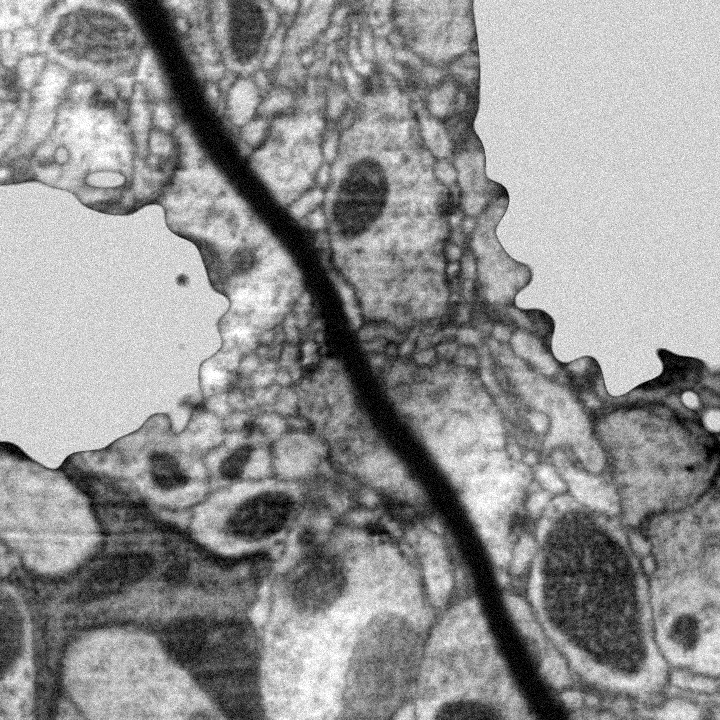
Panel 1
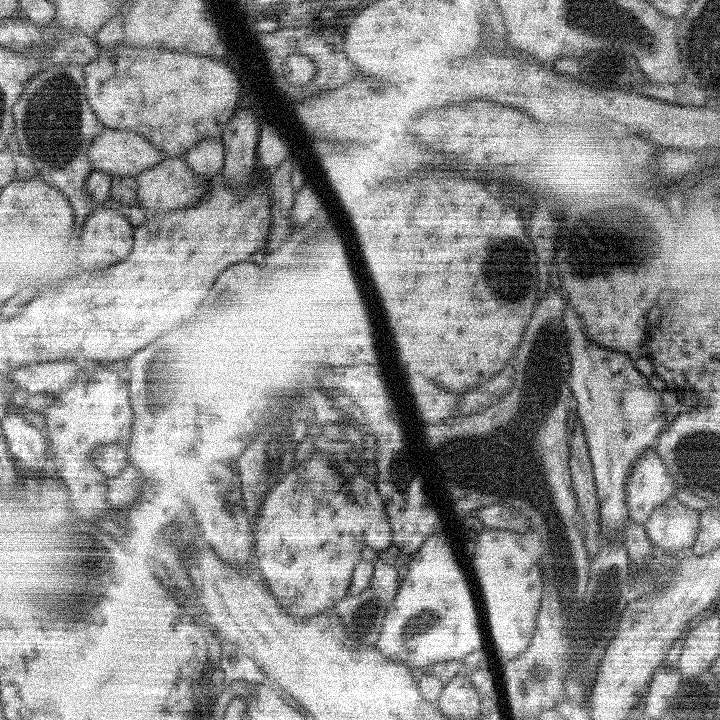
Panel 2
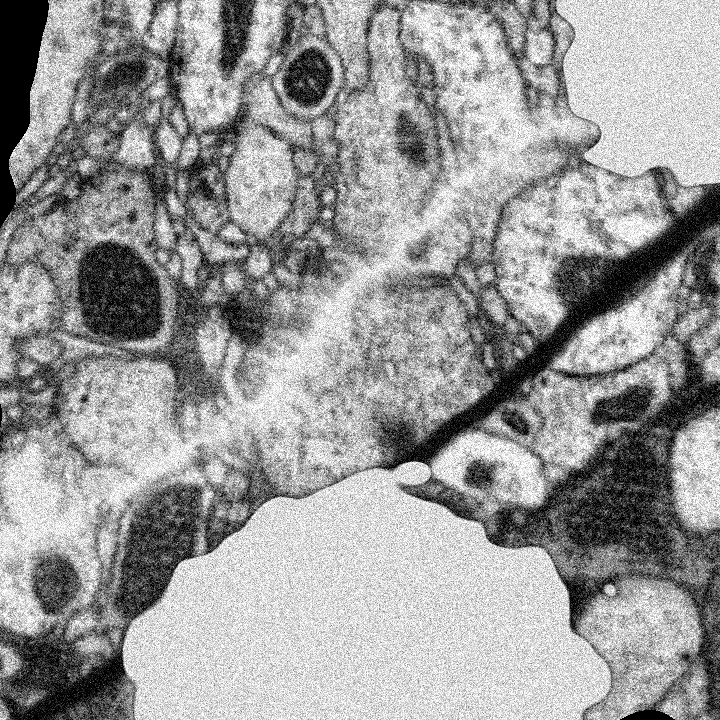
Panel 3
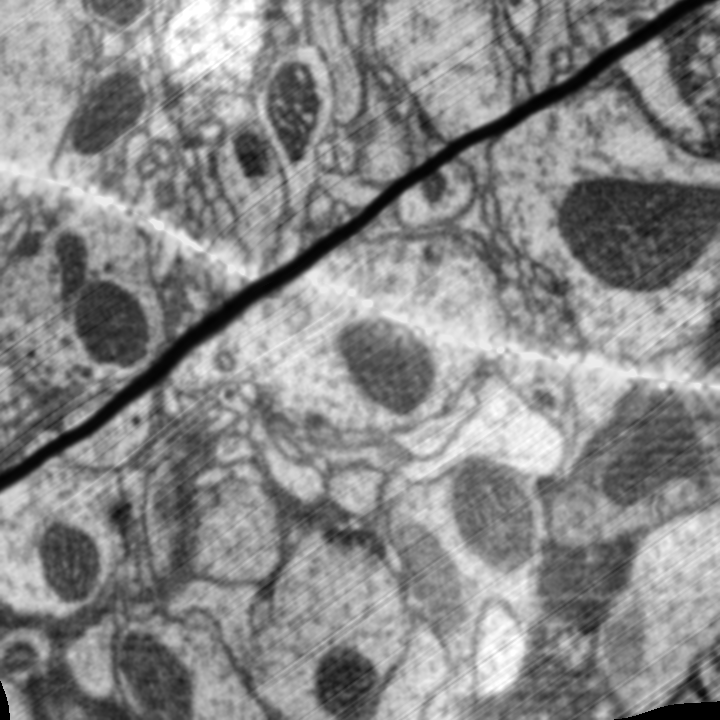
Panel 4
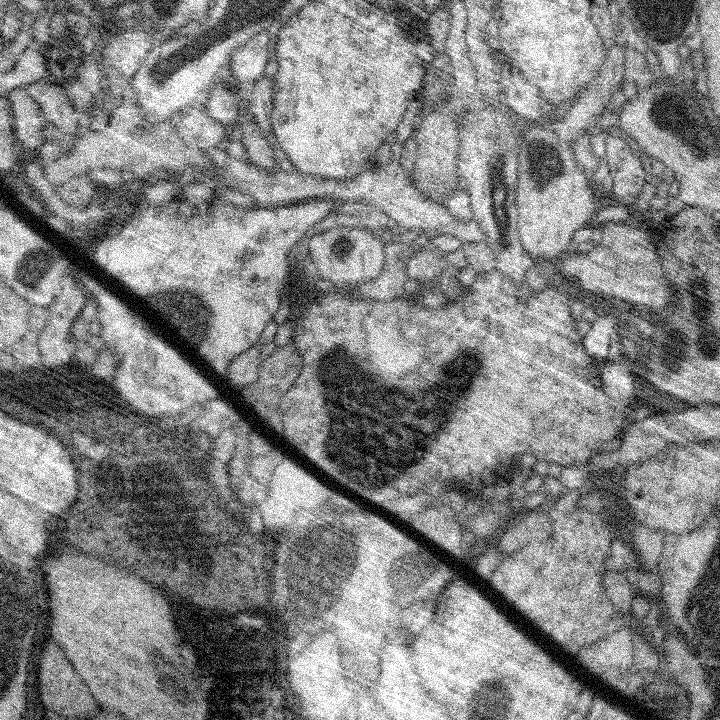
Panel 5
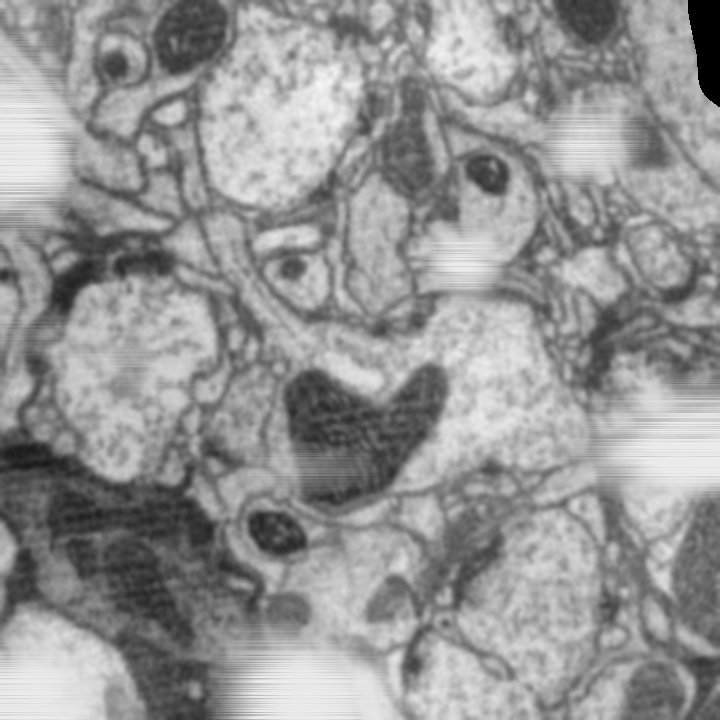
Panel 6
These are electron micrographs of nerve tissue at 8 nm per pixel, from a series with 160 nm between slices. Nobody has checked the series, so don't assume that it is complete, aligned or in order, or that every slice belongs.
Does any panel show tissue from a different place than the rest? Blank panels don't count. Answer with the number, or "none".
2

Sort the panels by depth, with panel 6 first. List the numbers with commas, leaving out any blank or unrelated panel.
6, 5, 4, 3, 1

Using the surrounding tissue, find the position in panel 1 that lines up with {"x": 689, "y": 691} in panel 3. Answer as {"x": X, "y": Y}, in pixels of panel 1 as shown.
{"x": 67, "y": 714}

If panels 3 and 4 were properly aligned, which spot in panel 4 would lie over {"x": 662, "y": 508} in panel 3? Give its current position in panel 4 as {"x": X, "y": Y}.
{"x": 709, "y": 457}

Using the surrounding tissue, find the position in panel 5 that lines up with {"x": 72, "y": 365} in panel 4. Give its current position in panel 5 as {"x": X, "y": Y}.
{"x": 713, "y": 386}

